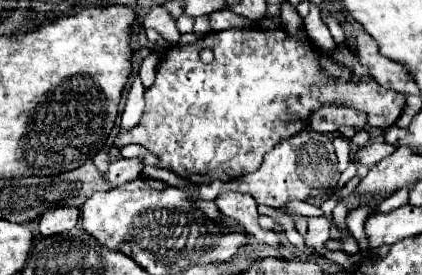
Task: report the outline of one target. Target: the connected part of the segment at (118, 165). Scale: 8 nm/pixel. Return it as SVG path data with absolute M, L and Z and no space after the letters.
M119 159L115 163L109 165L109 173L105 175L105 179L113 185L119 187L121 183L139 179L143 175L143 163L139 159Z

